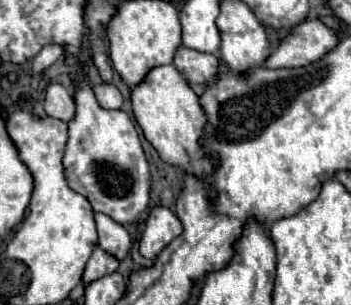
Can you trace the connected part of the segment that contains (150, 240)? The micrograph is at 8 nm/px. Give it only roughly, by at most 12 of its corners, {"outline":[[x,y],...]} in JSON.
{"outline":[[154,207],[140,237],[140,253],[154,259],[182,233],[178,217]]}

